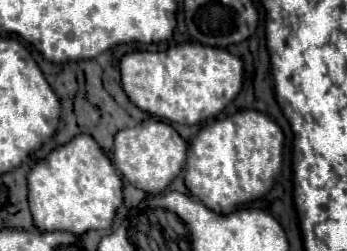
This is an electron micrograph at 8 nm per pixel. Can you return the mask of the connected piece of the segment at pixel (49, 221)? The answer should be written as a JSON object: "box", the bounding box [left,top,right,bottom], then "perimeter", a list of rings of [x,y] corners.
{"box":[27,134,123,234],"perimeter":[[[79,134],[71,142],[53,148],[27,174],[29,206],[39,230],[67,230],[83,234],[113,224],[115,210],[123,202],[121,174],[91,134]]]}

